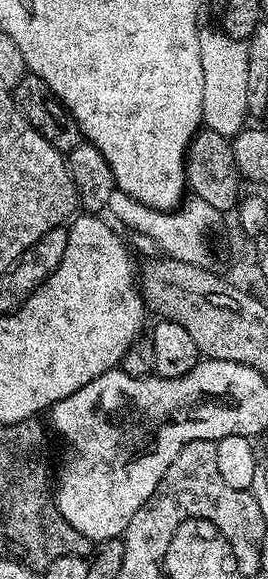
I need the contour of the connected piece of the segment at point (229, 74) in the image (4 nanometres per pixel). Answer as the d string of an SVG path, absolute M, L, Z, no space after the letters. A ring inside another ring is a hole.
M200 26L201 41L201 109L203 110L203 127L213 133L234 137L249 123L245 85L249 85L249 53L237 48L236 40L224 36L218 26Z

